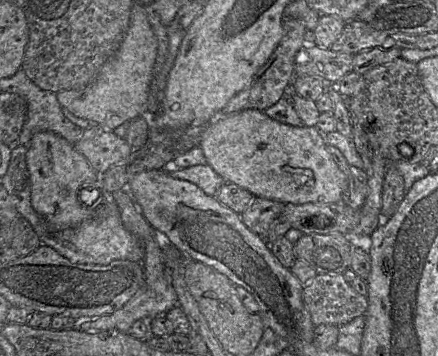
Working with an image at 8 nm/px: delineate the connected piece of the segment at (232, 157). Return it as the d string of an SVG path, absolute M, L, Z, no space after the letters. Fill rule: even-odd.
M245 109L232 114L217 115L202 136L200 147L207 163L225 182L235 184L254 197L274 200L283 204L335 204L345 201L348 177L326 149L325 138L314 127L295 127L270 118L264 111Z

